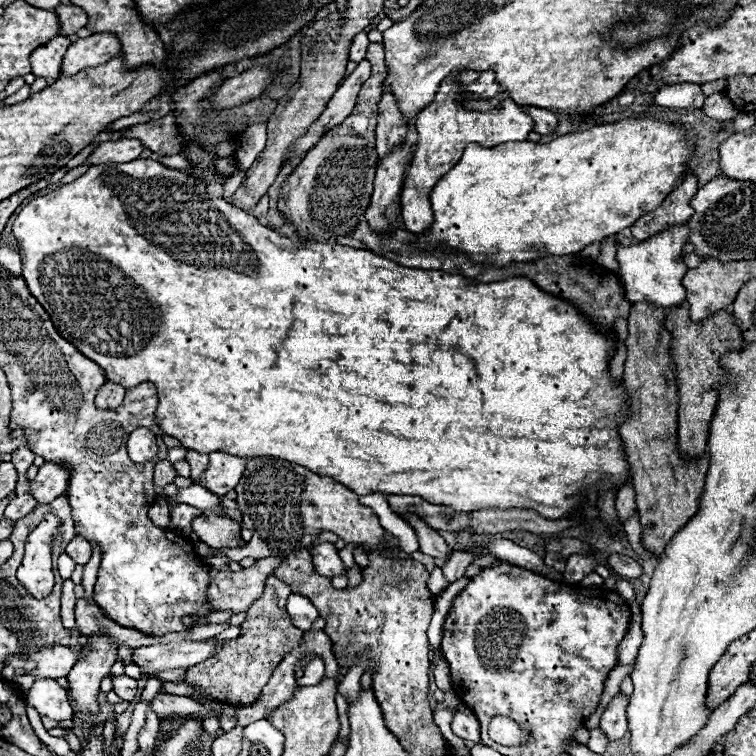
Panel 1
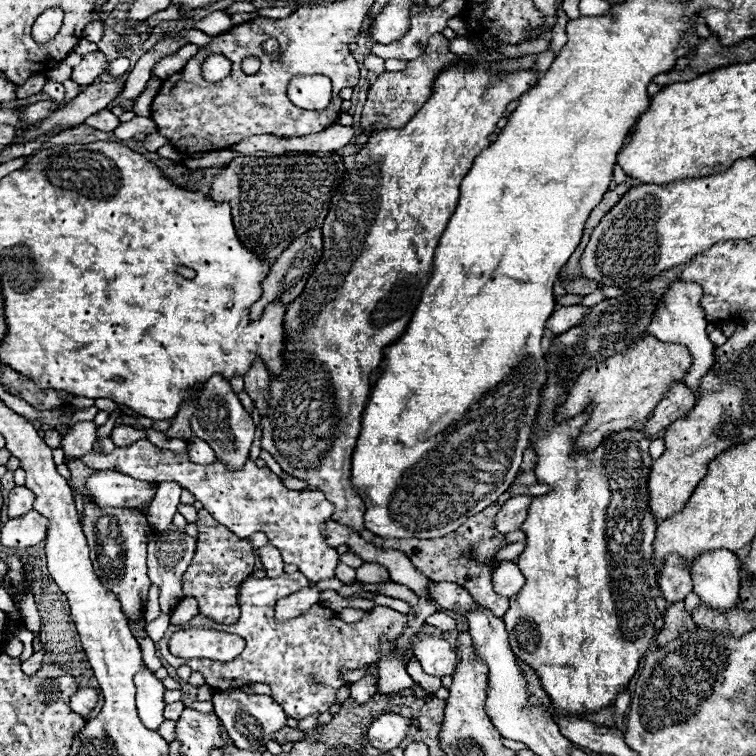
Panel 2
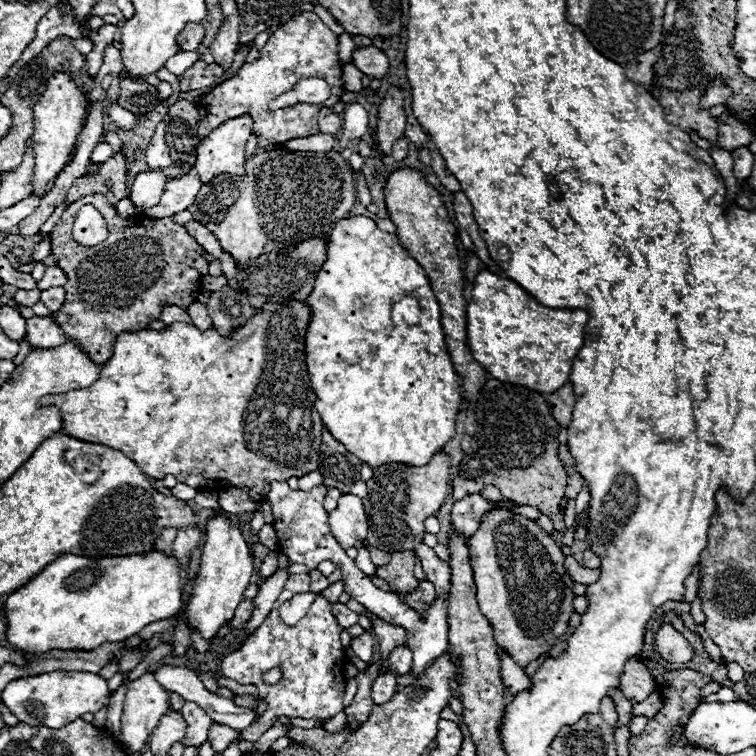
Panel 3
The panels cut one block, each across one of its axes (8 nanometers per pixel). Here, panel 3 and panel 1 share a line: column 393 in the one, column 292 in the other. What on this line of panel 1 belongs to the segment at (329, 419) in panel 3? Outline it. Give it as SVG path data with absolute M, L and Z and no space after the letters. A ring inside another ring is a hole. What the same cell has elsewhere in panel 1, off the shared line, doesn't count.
M136 158L128 164L96 164L90 166L86 174L82 174L78 180L64 184L56 190L52 190L46 196L38 196L34 198L30 204L26 204L22 208L22 212L16 216L14 220L14 238L18 242L18 252L22 258L22 276L32 292L32 296L36 296L36 300L44 306L44 310L50 314L52 322L56 324L56 330L60 332L60 336L64 336L70 344L74 344L88 360L96 362L100 368L106 370L106 376L110 382L124 386L126 390L132 386L138 386L142 382L152 382L158 390L158 408L156 408L156 420L158 426L164 430L164 434L174 436L182 442L184 448L188 450L196 450L200 454L210 454L210 452L226 452L226 454L236 454L242 458L256 458L256 456L272 456L272 458L284 458L288 462L300 464L308 470L312 470L314 474L320 476L330 476L334 480L338 480L340 484L348 486L350 490L354 490L356 494L372 494L372 492L382 492L382 494L408 494L408 496L422 496L424 500L432 502L432 504L446 504L452 506L460 512L472 512L476 508L534 508L538 510L544 518L548 520L556 520L556 518L566 518L568 514L572 514L574 510L578 510L580 506L584 506L582 498L574 494L578 494L584 488L590 488L590 504L592 506L584 506L584 520L586 526L590 526L592 522L598 520L598 510L596 510L596 502L598 502L598 484L600 480L604 480L606 488L620 484L628 474L630 474L630 466L626 462L626 454L622 450L622 440L618 436L618 420L620 416L624 416L626 412L624 408L624 390L622 386L614 386L610 370L608 370L608 344L612 344L604 334L600 334L594 326L588 324L588 320L568 302L558 300L542 290L536 288L536 284L532 284L530 280L524 278L508 278L502 282L492 282L492 284L480 284L477 280L462 278L458 274L448 274L442 270L418 270L418 268L406 268L400 266L392 260L386 260L382 256L376 256L368 250L358 250L352 246L342 246L342 244L322 244L322 242L308 242L308 240L298 240L298 236L280 236L278 232L274 232L268 226L262 226L250 212L232 206L230 202L226 202L222 196L214 196L208 192L208 184L204 184L200 178L196 178L194 174L182 172L182 170L172 170L162 166L156 160L148 160L148 158ZM140 332L152 332L150 338L146 338L140 346Z

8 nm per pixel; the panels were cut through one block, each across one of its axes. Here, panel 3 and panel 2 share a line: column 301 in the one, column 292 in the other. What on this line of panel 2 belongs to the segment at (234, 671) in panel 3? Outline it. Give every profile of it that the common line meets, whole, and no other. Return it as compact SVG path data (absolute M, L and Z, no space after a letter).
M302 572L284 574L280 578L248 578L240 586L242 616L236 624L230 624L230 626L216 624L216 622L208 620L206 616L198 614L188 624L182 626L182 630L212 628L218 632L230 632L230 634L238 634L240 638L244 638L246 648L242 650L240 656L236 656L230 662L214 662L208 658L190 658L190 660L176 658L168 650L170 636L164 636L162 640L158 640L156 648L160 650L162 658L170 666L174 666L174 668L190 666L194 672L200 672L206 678L206 684L212 686L214 690L222 690L222 692L236 690L250 682L268 684L272 688L272 698L282 706L286 716L302 720L306 716L326 712L334 704L336 688L348 684L346 680L340 678L340 670L358 670L358 668L366 668L372 664L378 666L382 638L386 638L390 642L394 654L398 654L402 658L402 662L406 664L412 658L416 658L414 656L416 640L426 638L426 636L444 638L444 634L446 634L434 626L424 624L416 634L412 634L412 638L408 640L408 650L404 652L402 648L396 646L396 638L400 638L404 634L404 630L408 628L408 620L404 614L400 614L392 608L384 608L384 606L376 606L374 612L370 610L360 622L352 622L352 624L342 622L334 610L318 606L318 604L312 606L306 614L302 614L290 622L282 622L282 624L276 622L274 620L276 602L284 596L290 596L290 594L306 588L306 586L310 586L310 580Z

